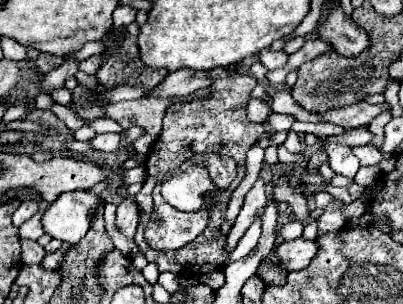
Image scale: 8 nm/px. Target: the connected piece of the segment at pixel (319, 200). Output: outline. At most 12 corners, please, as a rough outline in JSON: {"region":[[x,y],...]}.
{"region":[[327,192],[314,194],[316,208],[312,218],[317,220],[332,196]]}

